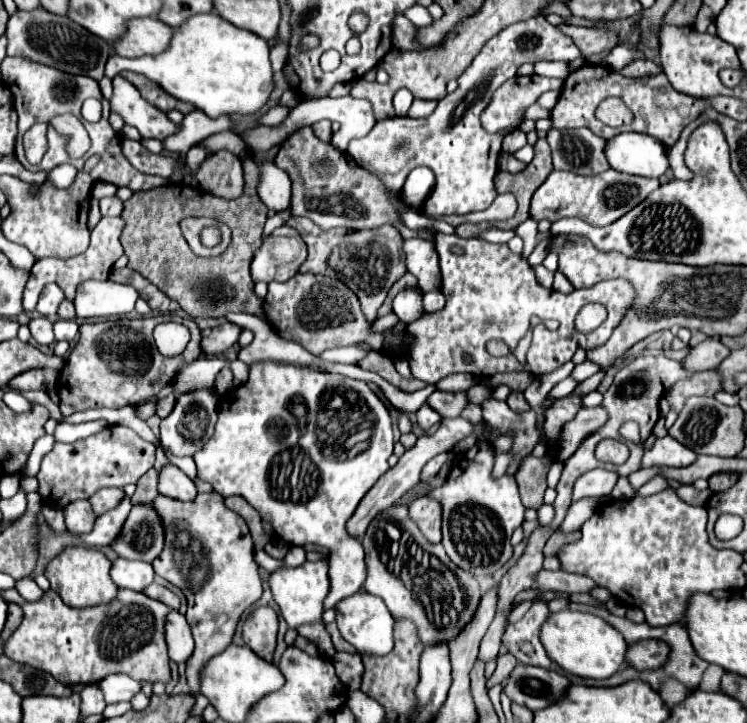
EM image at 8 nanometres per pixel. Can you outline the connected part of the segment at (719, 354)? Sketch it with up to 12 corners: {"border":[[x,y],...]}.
{"border":[[706,339],[690,349],[690,371],[714,369],[730,349],[720,339]]}

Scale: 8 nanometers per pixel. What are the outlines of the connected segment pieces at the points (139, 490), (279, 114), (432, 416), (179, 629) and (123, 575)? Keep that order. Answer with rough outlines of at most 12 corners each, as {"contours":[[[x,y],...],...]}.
{"contours":[[[158,471],[136,483],[132,503],[150,503],[158,495]],[[276,106],[270,109],[260,123],[278,125],[286,118],[291,108]],[[424,403],[416,421],[422,429],[428,429],[434,423],[440,423],[440,415]],[[178,611],[166,621],[166,643],[174,663],[194,653],[188,621]],[[118,557],[110,575],[118,587],[144,591],[154,581],[150,563]]]}

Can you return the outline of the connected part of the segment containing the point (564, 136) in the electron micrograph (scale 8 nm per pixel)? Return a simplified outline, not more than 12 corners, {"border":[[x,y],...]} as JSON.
{"border":[[550,129],[554,169],[610,169],[606,139],[590,129]]}

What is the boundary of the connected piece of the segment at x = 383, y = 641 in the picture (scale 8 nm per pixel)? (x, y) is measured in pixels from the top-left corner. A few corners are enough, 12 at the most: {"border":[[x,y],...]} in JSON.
{"border":[[370,593],[340,601],[336,623],[360,655],[394,649],[394,617]]}

